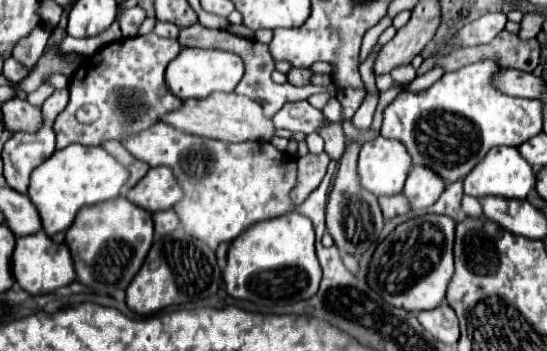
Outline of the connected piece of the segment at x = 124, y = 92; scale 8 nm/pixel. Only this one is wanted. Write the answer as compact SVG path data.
M150 32L146 36L116 40L86 56L70 78L70 102L54 122L56 148L66 148L74 142L100 146L104 140L118 140L122 134L146 130L166 110L178 108L182 100L168 90L164 70L180 50L182 46L174 38L160 38Z

